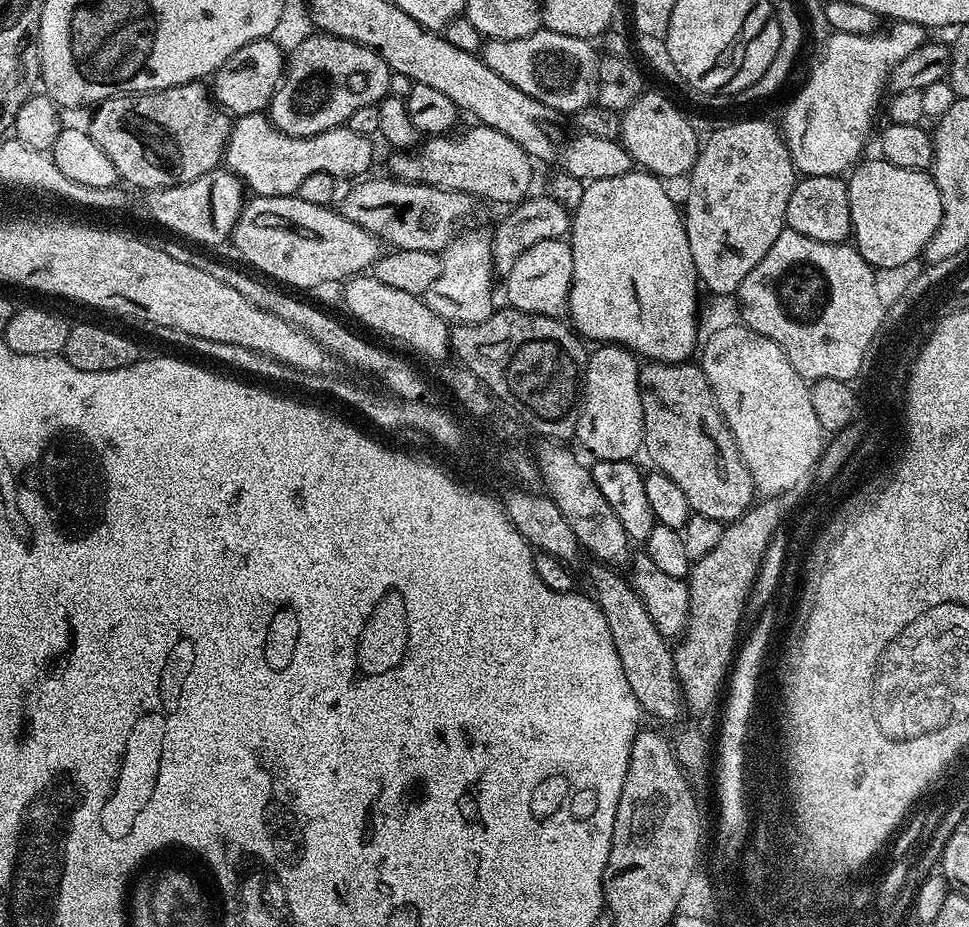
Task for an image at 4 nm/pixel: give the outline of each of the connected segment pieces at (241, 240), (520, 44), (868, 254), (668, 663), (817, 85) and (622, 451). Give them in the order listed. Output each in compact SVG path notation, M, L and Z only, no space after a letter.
M295 194L253 195L240 212L230 244L240 251L249 269L257 268L252 270L265 272L260 274L269 281L289 284L284 286L292 290L316 288L319 284L332 284L335 280L347 281L367 273L375 265L382 255L382 241L362 230L358 222L350 222L343 211L336 209L335 212L334 209L332 206L323 208L302 202L302 198Z
M539 30L528 37L513 40L485 39L482 59L494 74L506 78L510 86L518 86L522 94L530 94L545 109L579 114L593 107L598 96L600 64L593 45L566 34Z
M865 159L847 177L852 219L851 239L856 251L862 254L862 258L866 258L873 269L902 266L915 261L923 253L926 242L934 238L938 224L942 222L942 194L938 194L938 186L927 171L906 170L902 166L894 166L889 160L875 159Z
M596 562L588 572L592 582L592 594L606 618L607 626L614 638L615 649L618 650L622 670L626 680L638 698L641 709L662 720L672 720L682 709L682 693L677 682L676 667L673 662L673 649L667 637L661 634L654 620L647 614L636 591L627 579L616 574L613 567Z
M892 22L889 25L879 34L832 32L822 48L824 57L813 66L808 81L789 102L782 135L801 177L840 176L865 155L864 143L872 128L872 118L880 104L880 95L889 87L894 66L926 42L926 29L920 24Z
M620 344L593 347L588 353L588 365L584 371L584 387L580 402L580 417L576 423L575 439L596 460L632 460L635 452L644 447L644 411L640 393L640 365L635 352Z

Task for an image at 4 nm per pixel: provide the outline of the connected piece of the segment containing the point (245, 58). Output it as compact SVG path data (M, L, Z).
M272 38L255 40L242 46L242 50L234 50L234 54L230 54L230 58L226 58L226 62L222 62L220 69L211 77L210 91L216 103L233 117L264 112L271 102L286 63L285 53L280 53L274 41Z

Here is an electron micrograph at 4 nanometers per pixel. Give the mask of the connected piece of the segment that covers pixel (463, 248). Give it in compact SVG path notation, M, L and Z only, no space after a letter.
M486 231L457 235L440 256L440 273L423 300L435 313L452 324L477 324L492 315L492 237Z

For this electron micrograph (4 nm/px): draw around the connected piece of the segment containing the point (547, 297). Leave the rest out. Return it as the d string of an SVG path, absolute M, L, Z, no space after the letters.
M567 239L534 242L534 246L527 248L506 274L505 280L508 281L504 284L504 292L508 295L507 303L526 314L563 317L568 311L573 274L572 245Z

